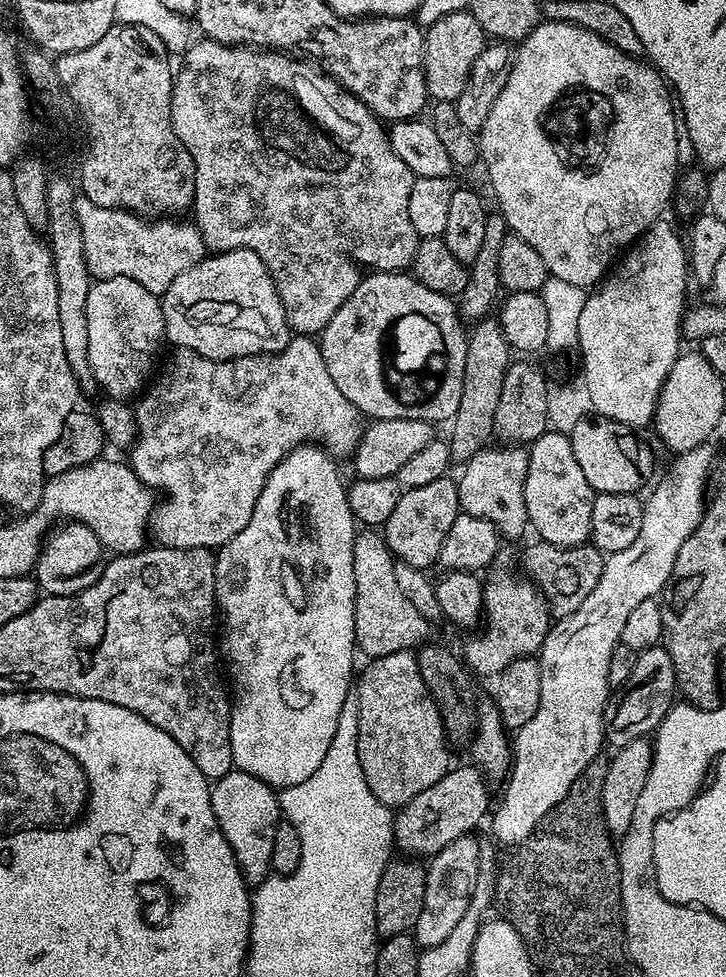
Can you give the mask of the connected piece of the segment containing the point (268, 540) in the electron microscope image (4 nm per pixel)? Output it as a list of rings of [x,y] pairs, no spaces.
[[[312,442],[287,452],[266,478],[250,522],[216,552],[222,660],[234,689],[232,763],[277,790],[298,786],[318,770],[330,742],[334,742],[338,714],[342,714],[342,706],[354,688],[352,659],[358,656],[354,542],[358,522],[352,516],[348,490],[345,481],[340,481],[335,463],[323,447]]]

